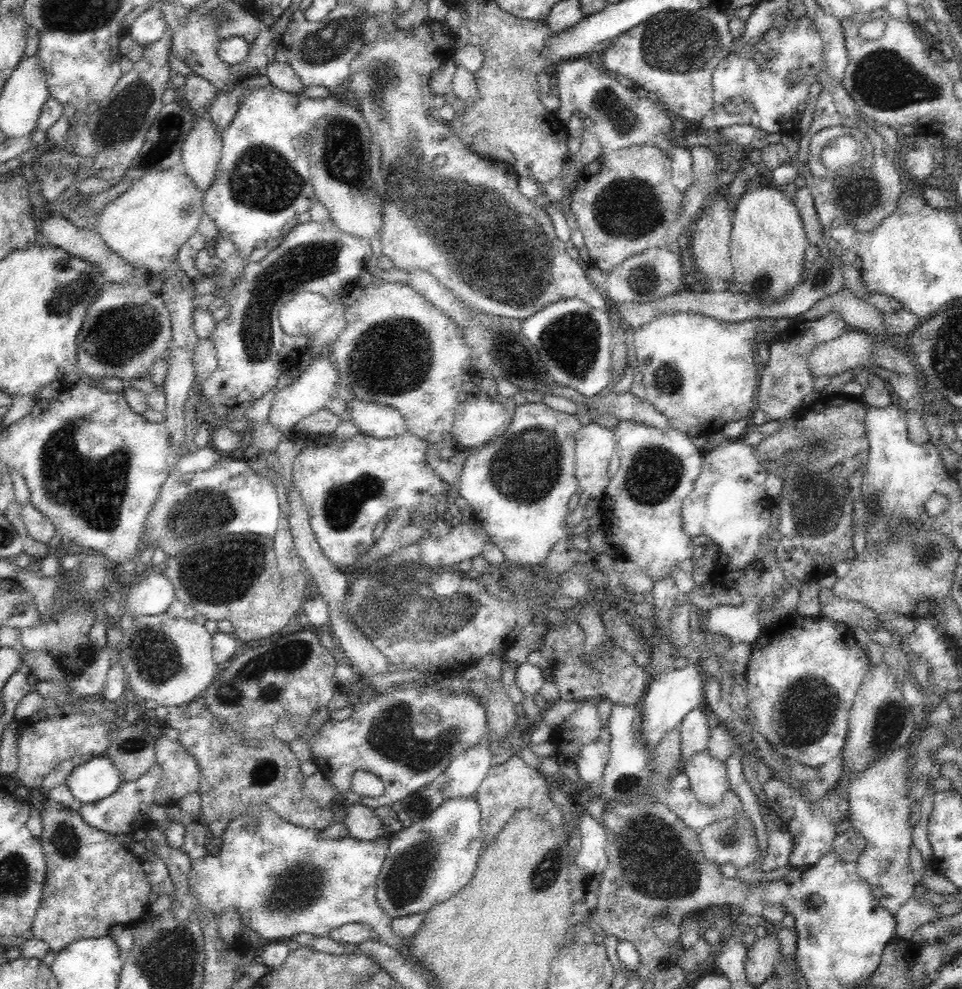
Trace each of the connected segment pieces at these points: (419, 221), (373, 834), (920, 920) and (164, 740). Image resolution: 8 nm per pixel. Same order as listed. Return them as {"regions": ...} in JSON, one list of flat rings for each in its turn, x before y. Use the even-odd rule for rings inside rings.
{"regions":[[[430,18,424,20,418,26,412,26,408,29,398,29,394,32,381,32,381,34,369,44,366,44,358,55,350,64,350,77,346,82,345,90,348,92,352,101,358,105,362,116,370,129,372,135,372,143,380,145,382,152,382,163,379,168,378,176,375,178,376,189,382,197,382,228,379,234,381,235,382,255,388,256,393,262,393,268,398,272,405,271,406,273,412,270,423,269,432,273,448,290,451,290,453,296,463,302,463,305,468,310,481,310,487,314,494,316,504,316,506,318,516,318,523,320,532,316,536,311,542,310,544,306,558,302,558,300,577,299,586,302,592,308,606,309,609,301,603,293,603,288,597,286,586,276,585,265,580,259,570,257,568,249,562,240,556,237,550,217,545,211,545,208,540,208,535,205,535,201,526,198,519,191,518,177,519,174,514,166,502,160,496,160,489,156,481,158,469,146,466,146,462,139,454,133,450,126,442,123,436,116,434,107,432,106,432,98,434,94,430,89,430,76,444,64,446,60,453,58,456,52,457,36,450,32,446,22,434,22],[437,156,446,156,446,164,444,166,436,166,434,160]],[[363,804,348,805,344,823,352,838,356,838,356,840,376,840,382,837,384,820,378,817,374,810,375,808]],[[912,895,912,898,909,898,894,916,896,921,894,937,910,939,917,928,937,921,940,913,934,907,922,903,918,897]],[[166,732,156,740,155,751,155,762,162,766,162,777,154,790,158,805,174,805,188,792,196,792,200,788,196,759,176,741,172,733]]]}

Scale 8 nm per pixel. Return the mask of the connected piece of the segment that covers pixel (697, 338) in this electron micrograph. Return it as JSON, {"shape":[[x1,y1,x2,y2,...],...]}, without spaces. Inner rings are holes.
{"shape":[[678,310,662,312,633,331,632,358,642,368,645,398,668,417,668,426,678,432,696,432,706,437,720,432,725,424,751,418,760,380,752,344,764,322,779,322,778,318,768,319,730,323]]}

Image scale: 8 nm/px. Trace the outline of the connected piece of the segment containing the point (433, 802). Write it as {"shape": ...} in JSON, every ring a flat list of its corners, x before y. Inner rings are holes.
{"shape":[[434,781,402,799,401,804,404,806,404,812,408,814,406,817,418,821,434,812,445,799,440,783]]}

